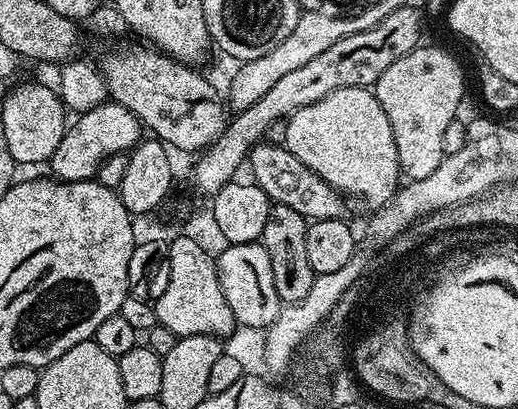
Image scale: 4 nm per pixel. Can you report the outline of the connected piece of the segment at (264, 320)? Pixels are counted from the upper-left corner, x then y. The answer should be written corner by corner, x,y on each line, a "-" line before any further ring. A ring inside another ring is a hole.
261,243
252,245
227,245
226,250
217,254
216,264
220,287
224,291
224,299
228,299
228,307
232,307
232,315
239,326
247,325
267,330
278,318
280,302
276,295
276,279
272,279
272,263
268,263
268,251

